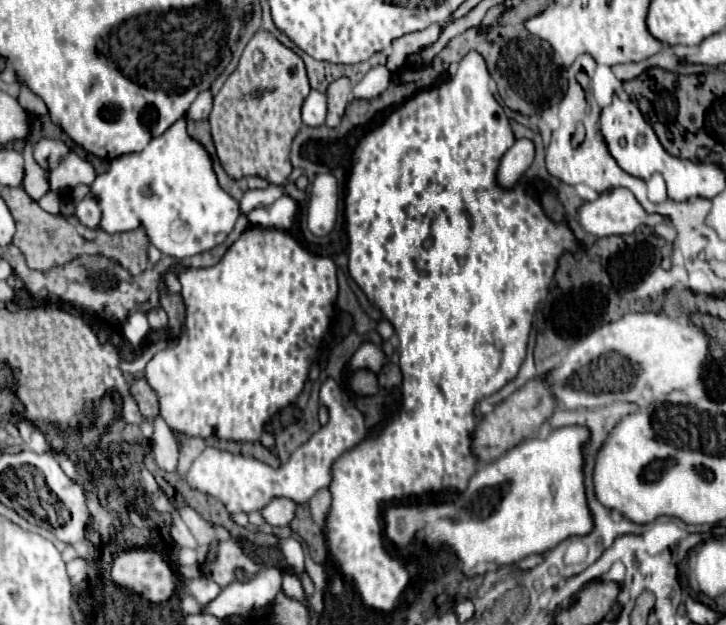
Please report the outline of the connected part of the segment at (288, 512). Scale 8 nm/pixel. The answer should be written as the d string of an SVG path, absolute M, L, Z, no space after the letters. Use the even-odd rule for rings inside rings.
M278 497L278 499L272 499L270 505L266 505L262 509L262 515L264 515L266 523L284 527L284 525L290 525L290 521L294 519L294 511L296 511L296 503L292 499Z

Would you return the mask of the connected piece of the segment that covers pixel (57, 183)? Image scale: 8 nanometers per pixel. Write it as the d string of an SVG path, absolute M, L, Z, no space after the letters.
M70 151L66 157L60 159L58 167L50 171L48 179L50 179L50 191L62 197L78 183L90 185L96 179L96 171L88 161L80 159L76 153Z

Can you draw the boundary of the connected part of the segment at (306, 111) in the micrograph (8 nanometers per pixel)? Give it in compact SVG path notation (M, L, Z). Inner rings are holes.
M310 91L302 105L302 121L306 125L324 125L326 119L326 95L320 91Z

